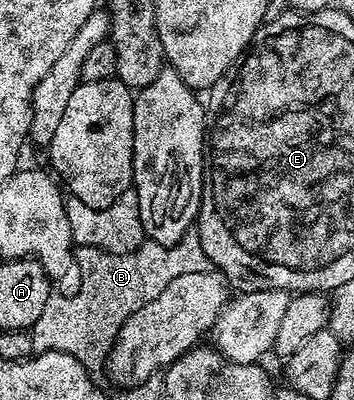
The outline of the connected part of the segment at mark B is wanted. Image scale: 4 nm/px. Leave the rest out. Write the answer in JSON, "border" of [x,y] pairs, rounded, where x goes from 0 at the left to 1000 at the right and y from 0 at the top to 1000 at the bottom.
{"border":[[[412,608],[376,633],[297,633],[254,613],[226,615],[215,638],[218,665],[229,670],[229,713],[215,733],[141,740],[138,763],[121,768],[121,788],[110,788],[88,825],[96,875],[105,883],[130,883],[136,873],[178,878],[189,888],[212,888],[212,898],[223,898],[246,918],[294,915],[342,820],[370,785],[415,768],[415,758],[427,758],[438,738],[449,738],[449,728],[460,728],[460,718],[472,718],[472,708],[483,708],[506,688],[593,678],[596,663],[579,635],[562,628],[554,643],[534,643],[542,625],[534,618],[506,618],[497,633],[480,633],[463,613]]]}

